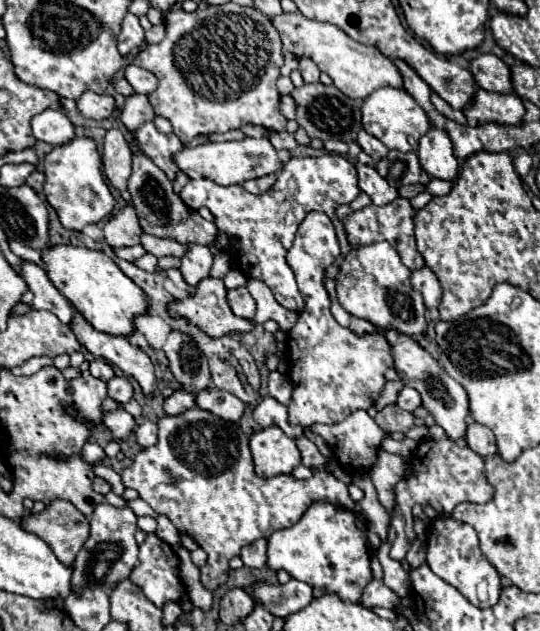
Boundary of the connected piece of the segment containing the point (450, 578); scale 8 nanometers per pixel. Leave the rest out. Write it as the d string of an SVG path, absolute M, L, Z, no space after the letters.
M452 516L436 518L428 530L426 564L434 574L438 574L442 580L446 580L456 590L460 590L478 608L490 608L500 598L500 590L502 590L500 574L490 562L484 560L476 542L476 532L474 528L470 528L470 524L462 524Z

